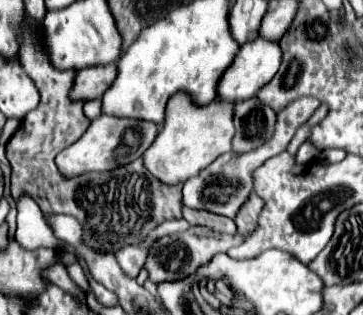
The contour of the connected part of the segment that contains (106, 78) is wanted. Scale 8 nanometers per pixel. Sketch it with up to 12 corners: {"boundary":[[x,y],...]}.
{"boundary":[[117,65],[77,71],[69,91],[75,101],[101,99]]}

